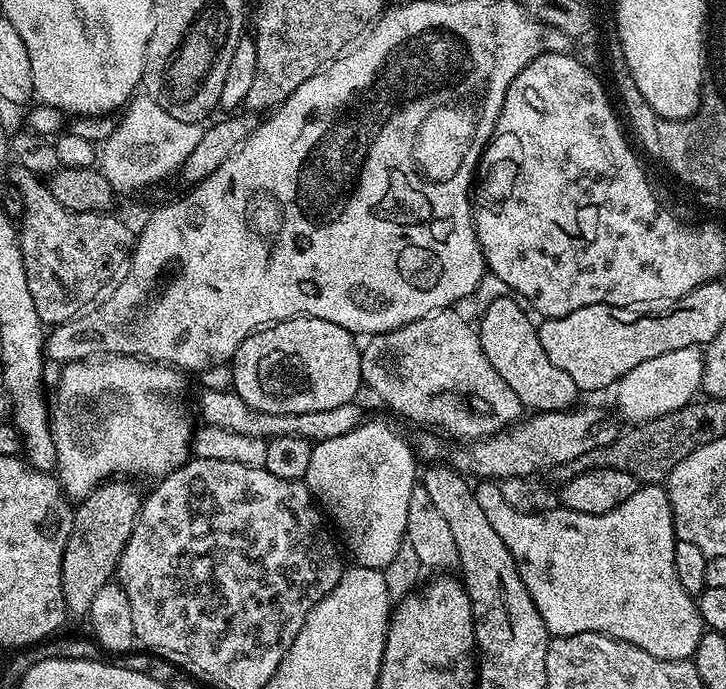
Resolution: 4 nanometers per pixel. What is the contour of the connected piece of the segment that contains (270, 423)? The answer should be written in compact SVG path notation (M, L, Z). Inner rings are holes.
M235 391L204 392L200 396L200 416L205 425L220 427L234 434L246 435L250 438L273 440L279 436L301 436L321 444L330 438L342 438L342 434L350 434L358 425L363 424L366 413L359 408L359 403L353 402L334 406L334 410L310 410L306 414L270 414L262 410L254 410Z

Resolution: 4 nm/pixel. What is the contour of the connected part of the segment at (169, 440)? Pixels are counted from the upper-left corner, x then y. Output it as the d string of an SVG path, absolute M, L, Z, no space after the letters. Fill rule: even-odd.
M112 354L109 355L107 358L108 360L100 360L101 358L93 359L91 362L85 362L83 360L73 360L71 362L65 363L63 365L64 368L60 372L60 385L56 388L56 404L54 400L54 407L51 409L50 412L50 419L52 422L52 437L54 438L54 442L56 443L56 467L55 471L58 473L58 479L60 481L60 486L64 490L65 496L68 497L69 501L72 502L79 502L81 500L85 500L87 496L93 492L98 485L103 484L106 480L111 480L113 478L137 478L136 476L145 476L146 479L152 480L151 482L159 481L161 478L165 476L169 476L175 468L181 468L185 462L188 461L190 458L190 453L193 451L192 449L192 442L193 442L193 433L194 433L194 426L192 426L191 422L188 421L188 416L186 413L183 412L182 409L179 408L178 405L175 404L174 401L168 400L171 396L176 396L179 394L180 391L184 388L184 379L186 379L185 373L181 371L181 369L171 367L167 364L161 364L159 362L153 362L150 360L143 359L139 356L122 356L119 354Z

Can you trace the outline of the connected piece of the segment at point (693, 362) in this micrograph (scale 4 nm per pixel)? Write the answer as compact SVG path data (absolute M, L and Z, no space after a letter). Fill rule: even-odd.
M699 347L670 350L670 354L658 354L650 362L638 362L614 385L616 392L615 411L621 417L632 420L633 425L644 424L659 416L670 414L697 399L704 383L704 352Z

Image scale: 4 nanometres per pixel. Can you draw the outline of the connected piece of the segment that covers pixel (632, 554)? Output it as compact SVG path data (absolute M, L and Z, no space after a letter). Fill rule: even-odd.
M481 479L475 489L478 506L482 506L498 538L506 542L506 550L510 550L518 574L553 637L601 632L603 636L630 642L646 650L646 654L654 654L654 658L691 658L706 629L696 609L696 600L682 590L678 570L674 570L677 538L668 490L663 483L641 486L630 499L601 516L582 514L563 506L555 506L549 512L519 512L502 498L497 481Z

